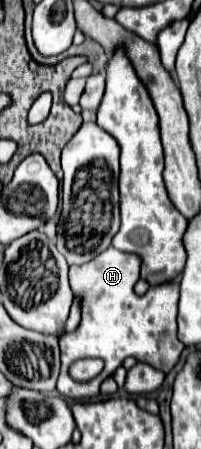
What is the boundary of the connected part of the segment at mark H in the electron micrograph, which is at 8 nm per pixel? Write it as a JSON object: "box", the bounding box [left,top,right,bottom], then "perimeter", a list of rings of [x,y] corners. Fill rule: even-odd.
{"box":[58,248,182,398],"perimeter":[[[116,248],[104,250],[100,256],[94,260],[82,264],[82,266],[70,266],[70,288],[76,296],[82,298],[82,322],[78,330],[68,332],[60,338],[60,352],[62,352],[62,368],[60,368],[60,378],[58,378],[58,394],[64,398],[90,398],[96,396],[100,390],[100,384],[104,378],[112,376],[116,368],[124,362],[124,358],[134,356],[140,362],[148,362],[154,368],[162,370],[168,374],[176,362],[180,360],[182,354],[182,342],[174,336],[176,332],[176,314],[178,314],[178,284],[160,284],[152,286],[144,296],[134,294],[134,284],[138,282],[138,272],[140,272],[140,260],[136,254],[120,252]],[[80,358],[100,358],[104,360],[104,370],[90,382],[74,382],[68,374],[68,368],[72,362]]]}

